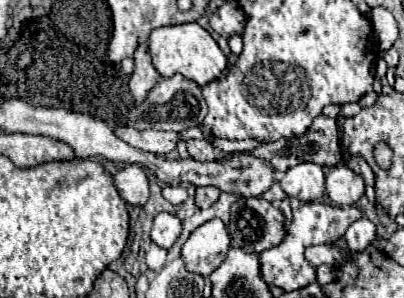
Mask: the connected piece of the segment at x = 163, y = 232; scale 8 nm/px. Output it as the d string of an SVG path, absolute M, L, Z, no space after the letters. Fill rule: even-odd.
M159 213L153 221L153 229L151 229L151 239L153 243L157 243L163 249L171 249L173 243L179 239L181 235L181 221L179 217L171 215L171 213Z

